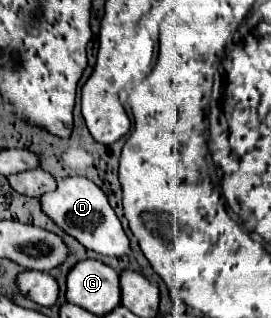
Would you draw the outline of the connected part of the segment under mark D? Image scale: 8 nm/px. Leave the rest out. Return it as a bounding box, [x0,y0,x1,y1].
[40,177,130,257]

